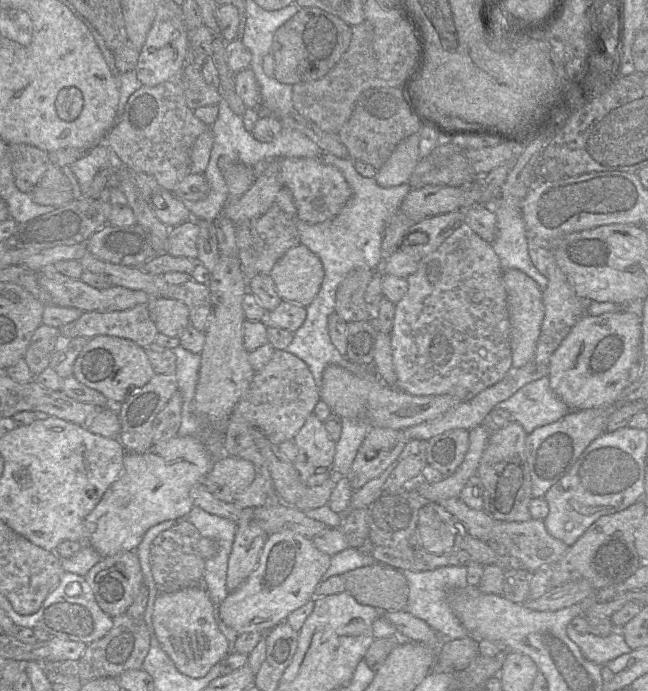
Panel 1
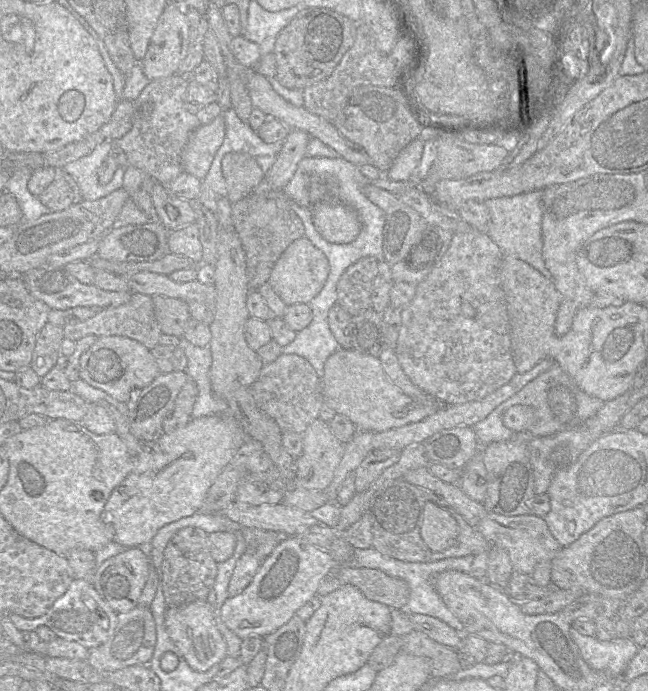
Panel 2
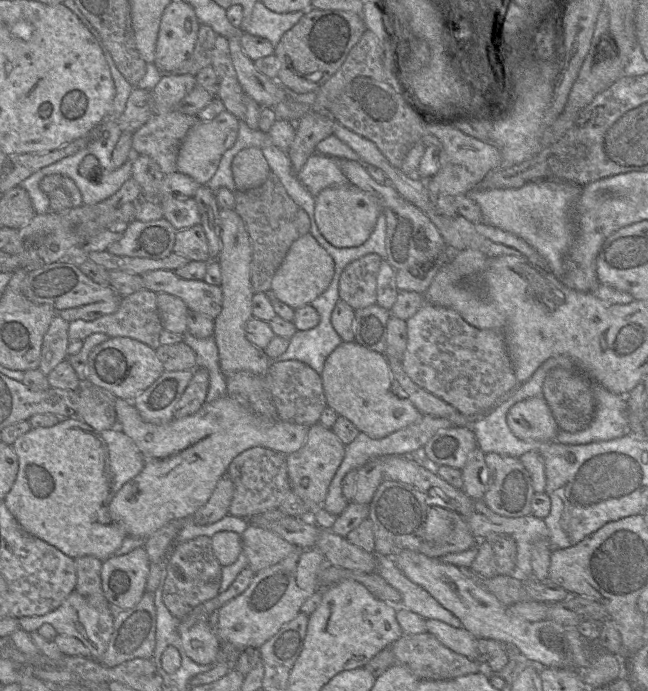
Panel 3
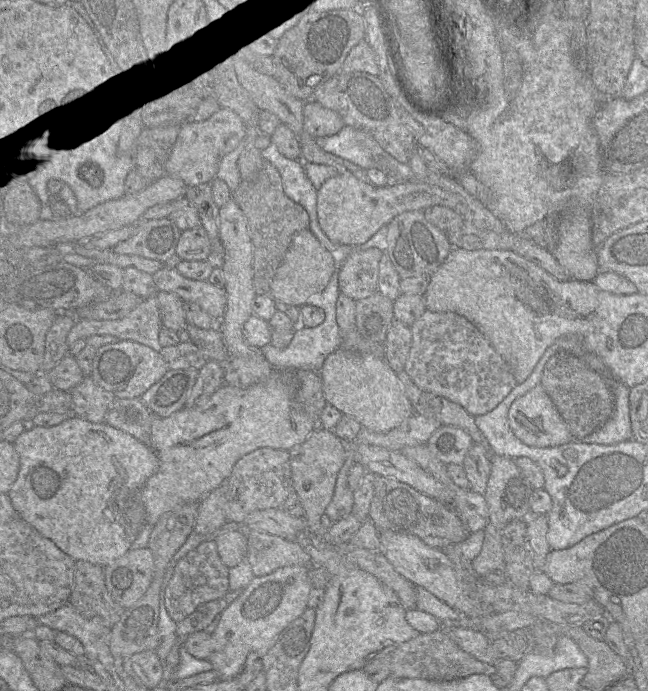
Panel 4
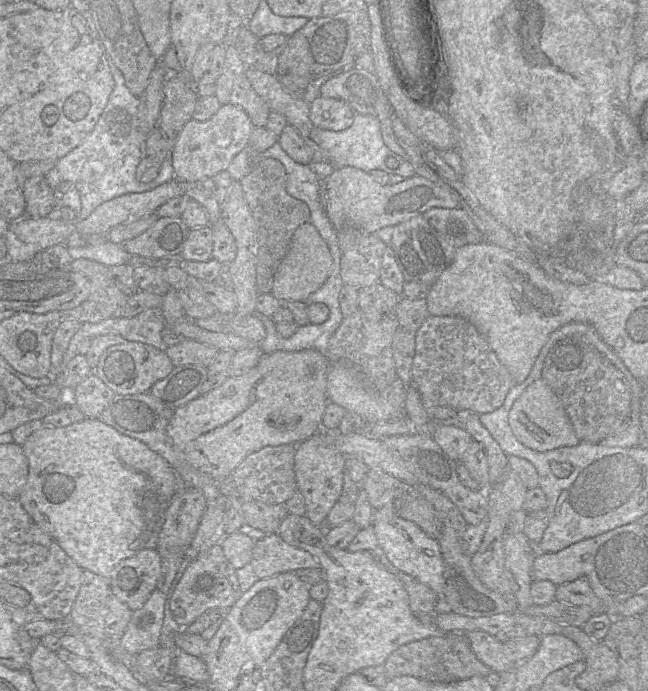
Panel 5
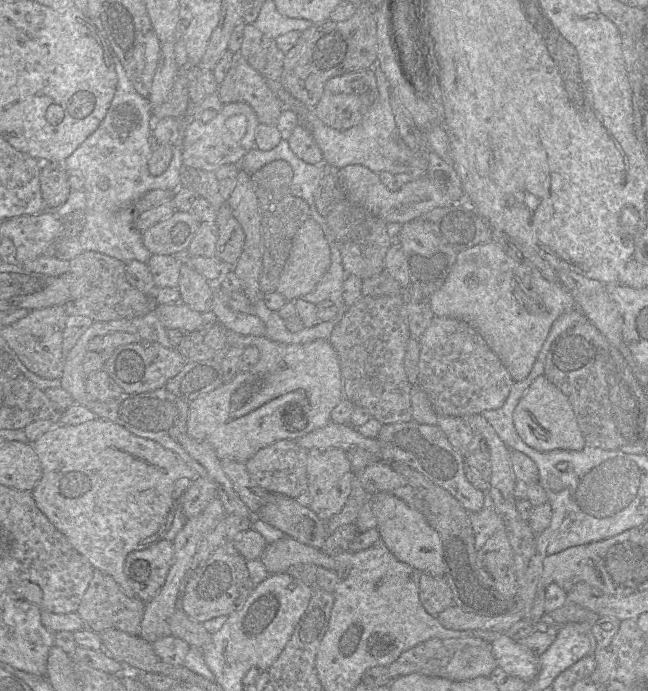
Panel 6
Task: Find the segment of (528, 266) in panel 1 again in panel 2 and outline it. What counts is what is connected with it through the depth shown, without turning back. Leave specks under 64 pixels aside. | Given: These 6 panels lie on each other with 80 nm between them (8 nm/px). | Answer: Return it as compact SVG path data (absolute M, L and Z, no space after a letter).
M533 190L510 197L492 198L483 203L489 210L488 236L498 246L503 257L510 256L520 259L539 271L543 276L550 277L542 254L542 190Z

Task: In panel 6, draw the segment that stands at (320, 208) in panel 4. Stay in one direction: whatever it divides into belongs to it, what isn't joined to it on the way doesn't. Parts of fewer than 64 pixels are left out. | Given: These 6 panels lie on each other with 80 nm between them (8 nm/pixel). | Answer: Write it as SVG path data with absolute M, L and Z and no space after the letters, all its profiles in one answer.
M347 165L340 168L339 172L343 178L348 199L382 219L385 223L405 224L434 208L452 205L452 201L427 176L414 179L400 186L398 190L391 191L380 182L378 173L374 173L362 165Z

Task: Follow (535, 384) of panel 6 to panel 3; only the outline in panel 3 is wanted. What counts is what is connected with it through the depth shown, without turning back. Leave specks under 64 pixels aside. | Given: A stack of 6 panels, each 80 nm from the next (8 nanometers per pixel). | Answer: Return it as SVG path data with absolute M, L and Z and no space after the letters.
M543 396L514 404L506 421L513 434L522 440L555 441L560 430Z

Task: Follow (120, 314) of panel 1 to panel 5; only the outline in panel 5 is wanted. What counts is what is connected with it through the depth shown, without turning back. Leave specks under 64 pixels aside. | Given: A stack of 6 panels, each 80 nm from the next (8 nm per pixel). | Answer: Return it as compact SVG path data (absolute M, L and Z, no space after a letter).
M148 308L133 317L110 317L97 323L82 323L72 336L60 367L51 373L53 381L60 369L78 354L78 346L86 338L114 334L123 337L126 341L141 342L164 351L167 345L162 340L161 331L165 326L160 308Z

